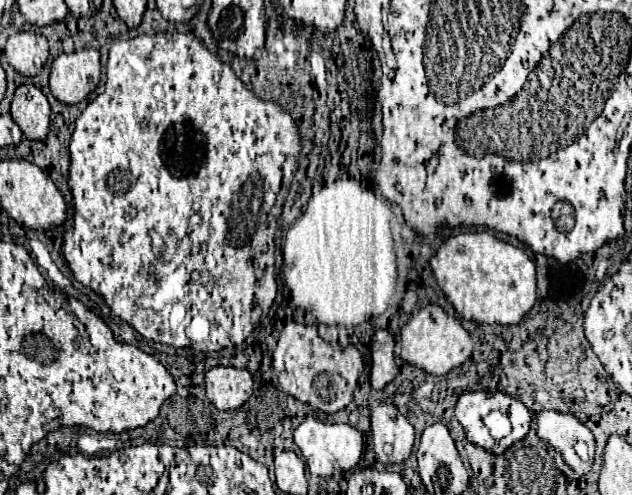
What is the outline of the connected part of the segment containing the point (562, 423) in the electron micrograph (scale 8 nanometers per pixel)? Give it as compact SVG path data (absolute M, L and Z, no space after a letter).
M544 410L536 420L536 434L548 442L564 462L580 476L588 474L594 464L594 434L572 414Z

